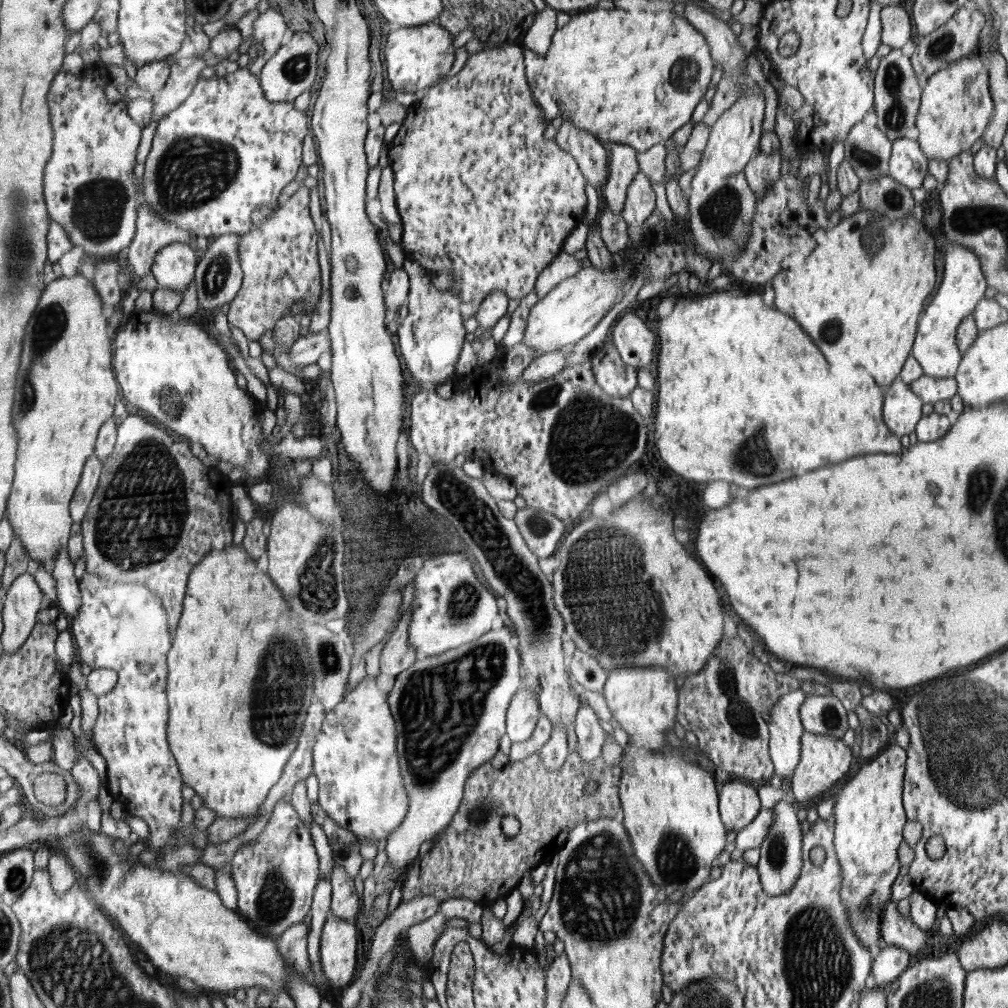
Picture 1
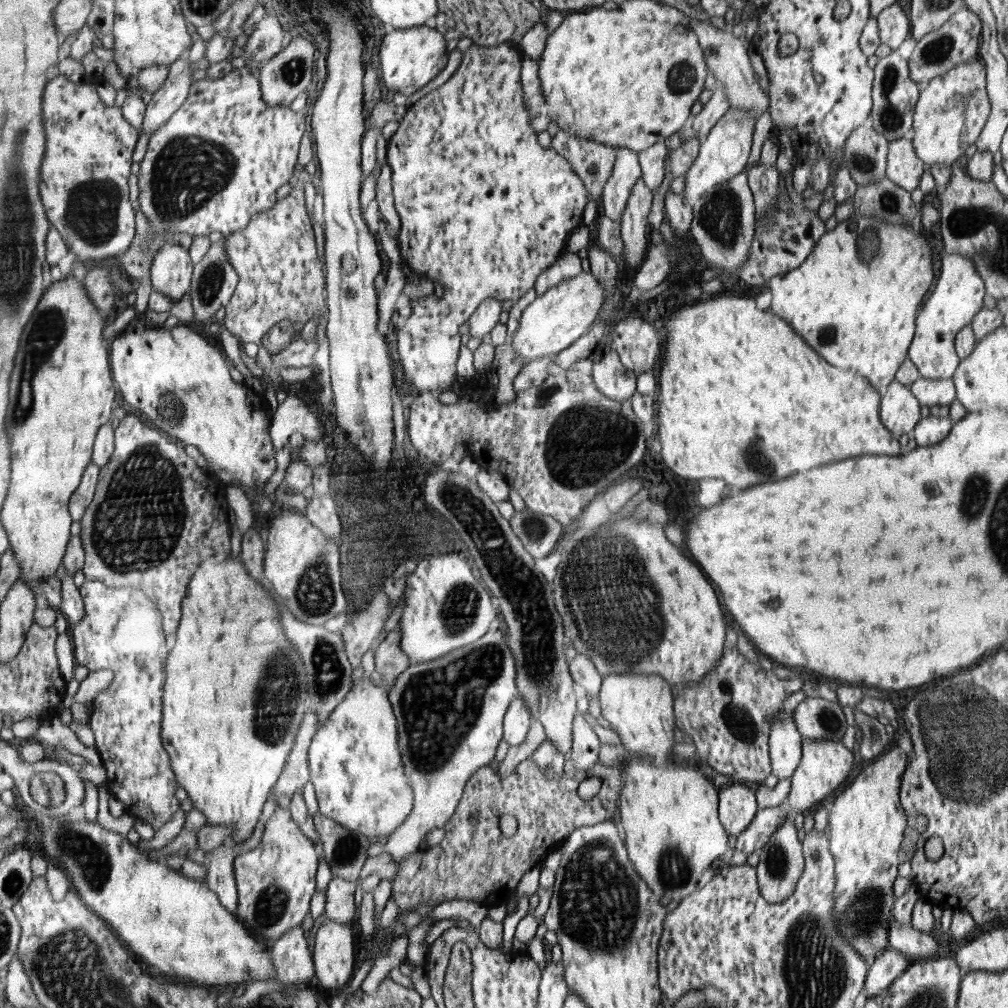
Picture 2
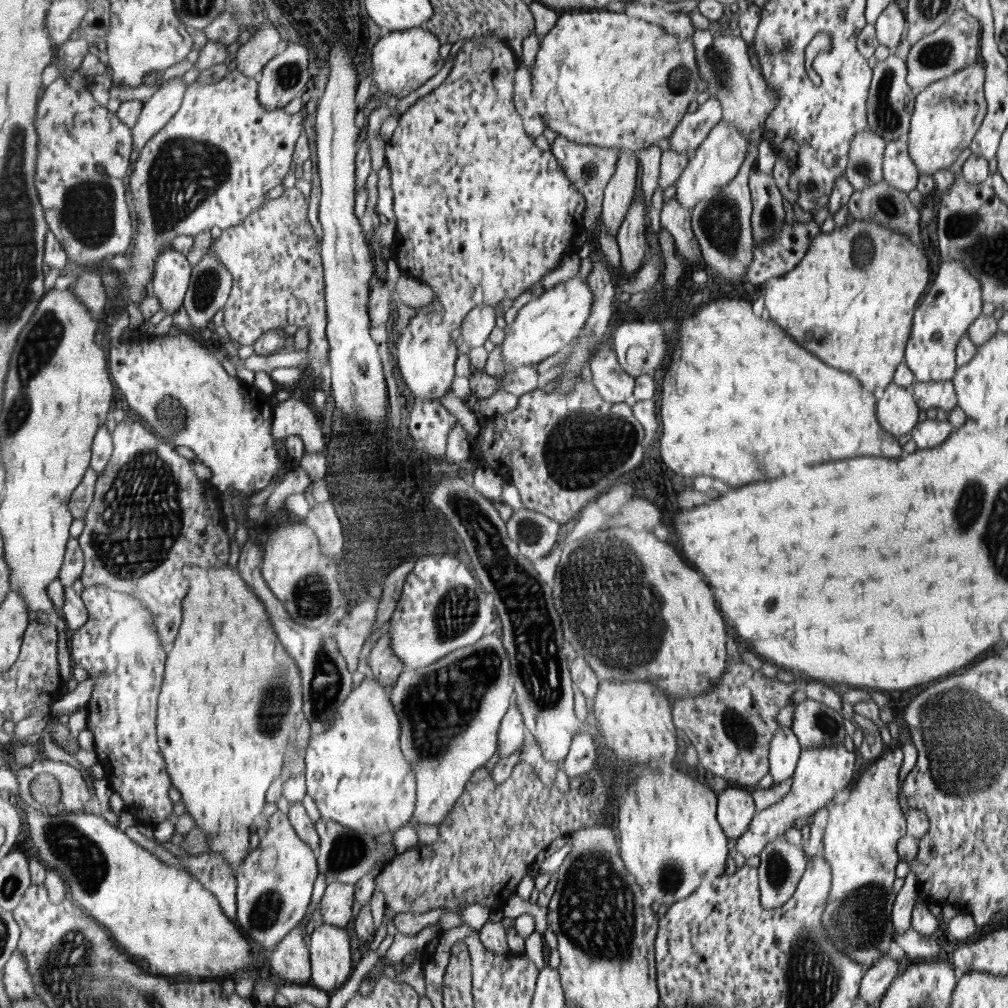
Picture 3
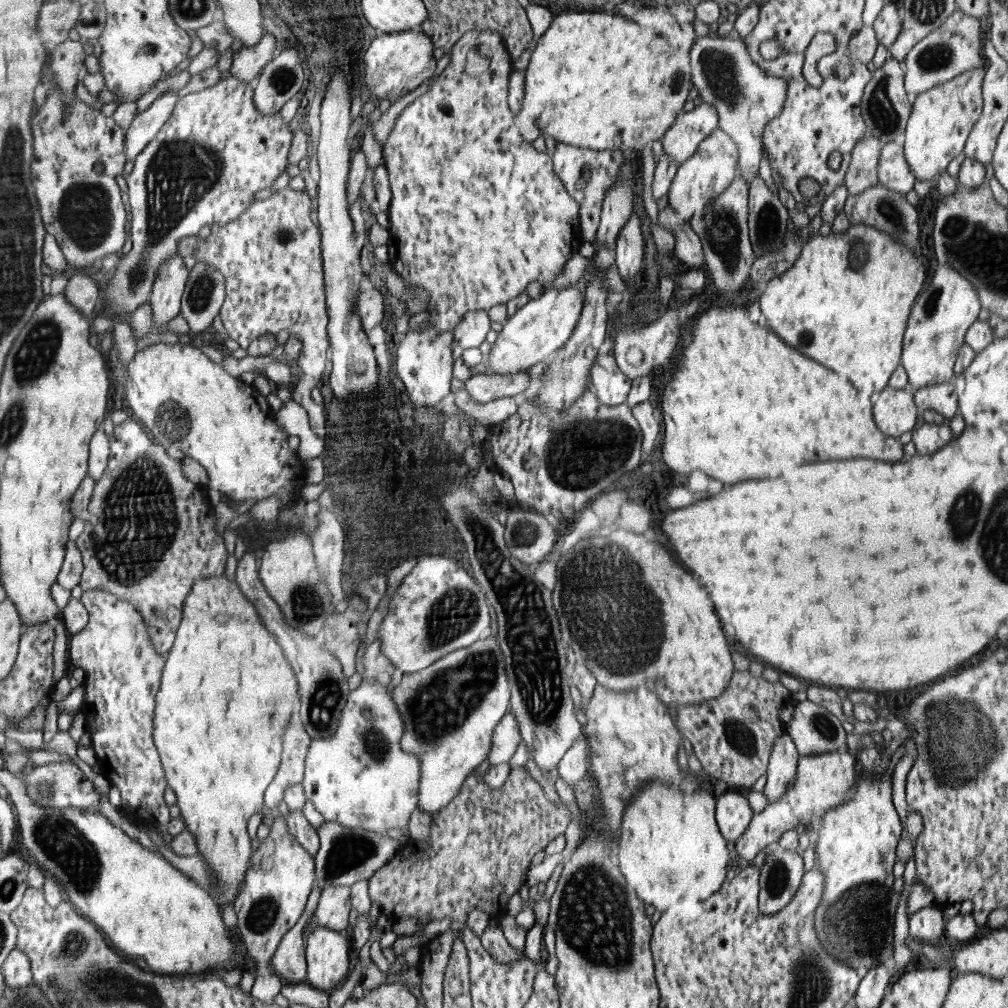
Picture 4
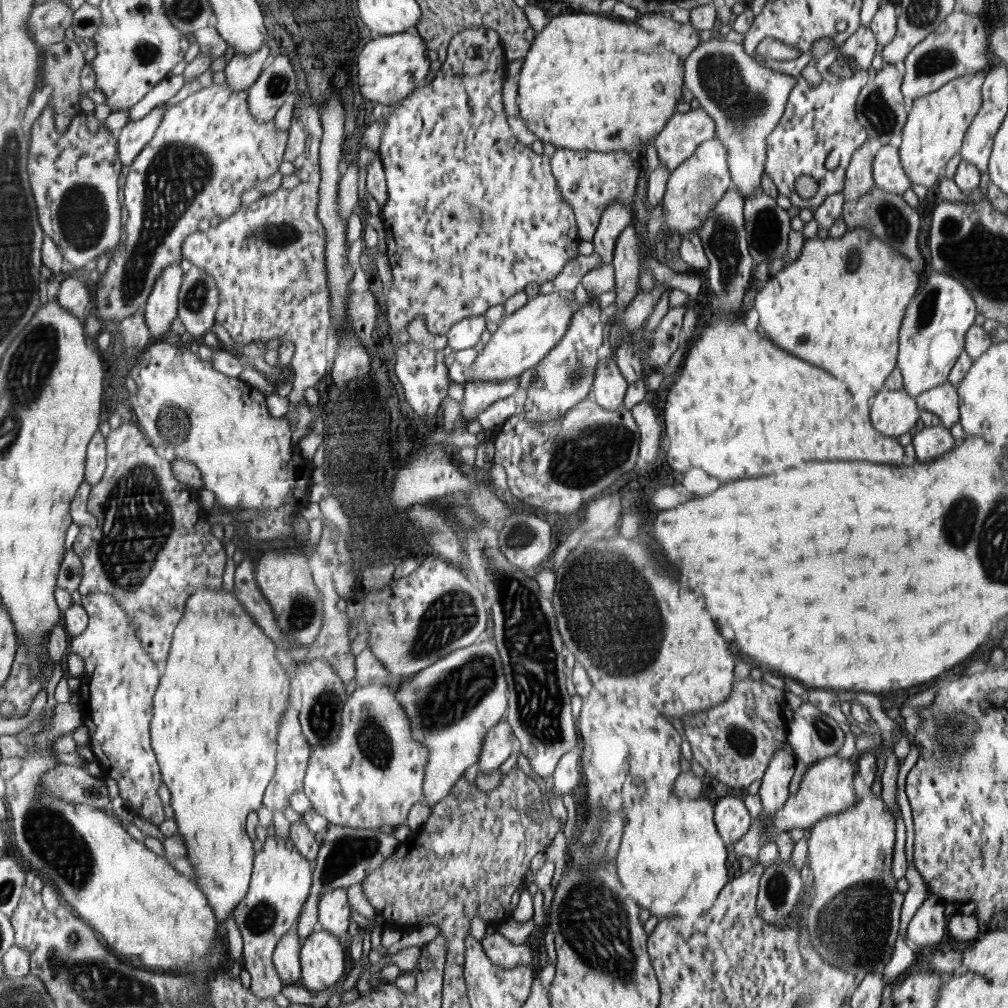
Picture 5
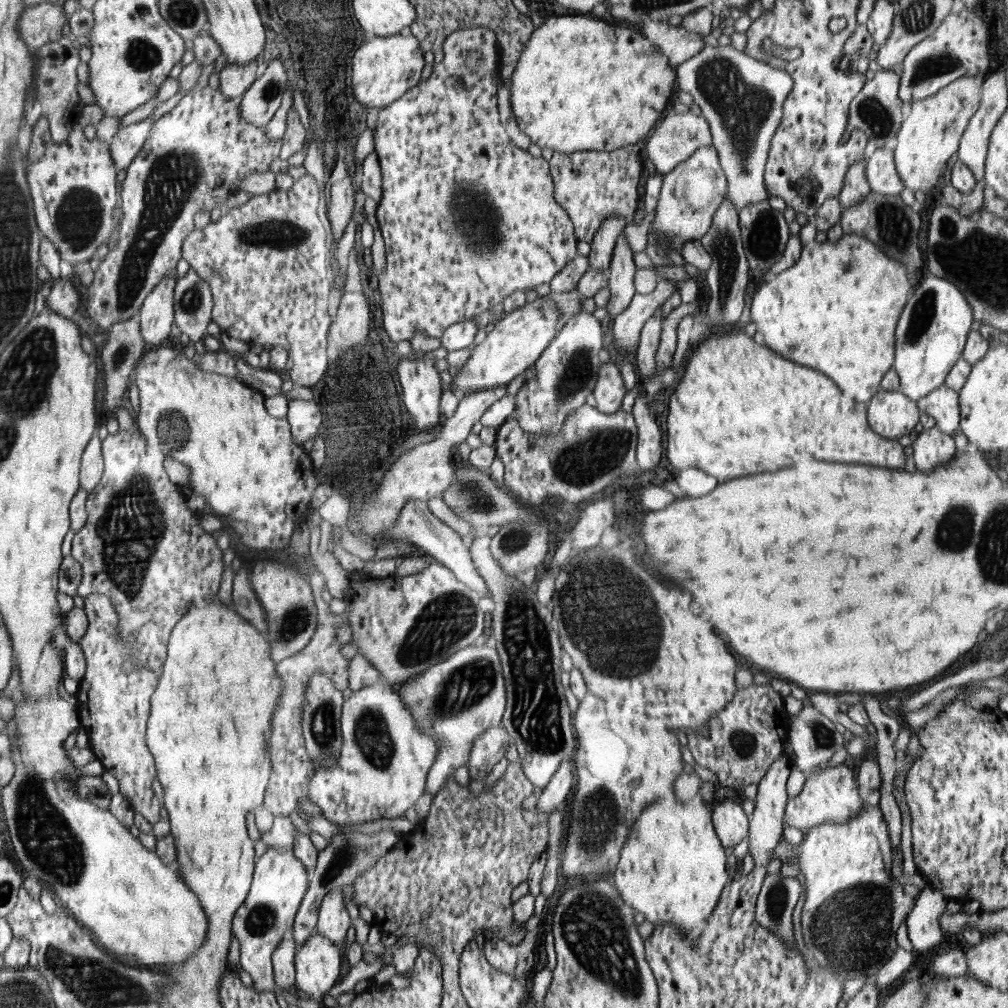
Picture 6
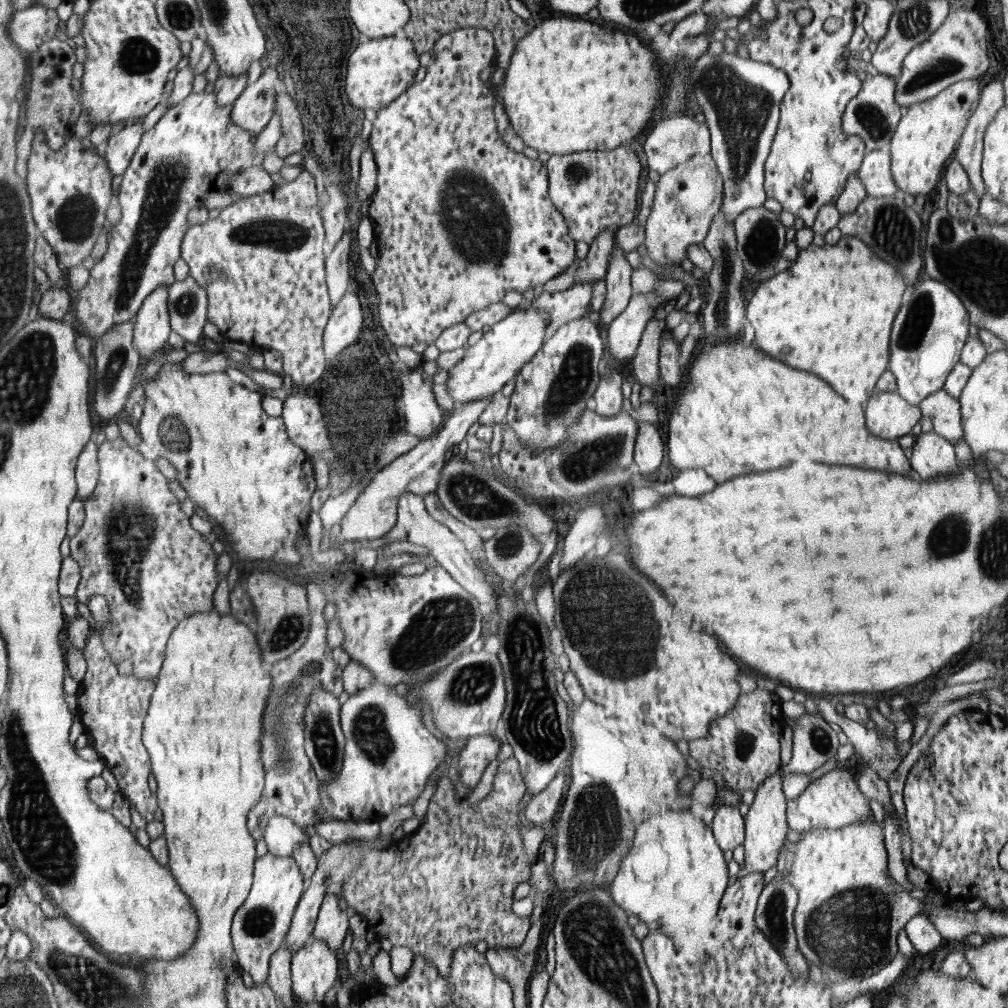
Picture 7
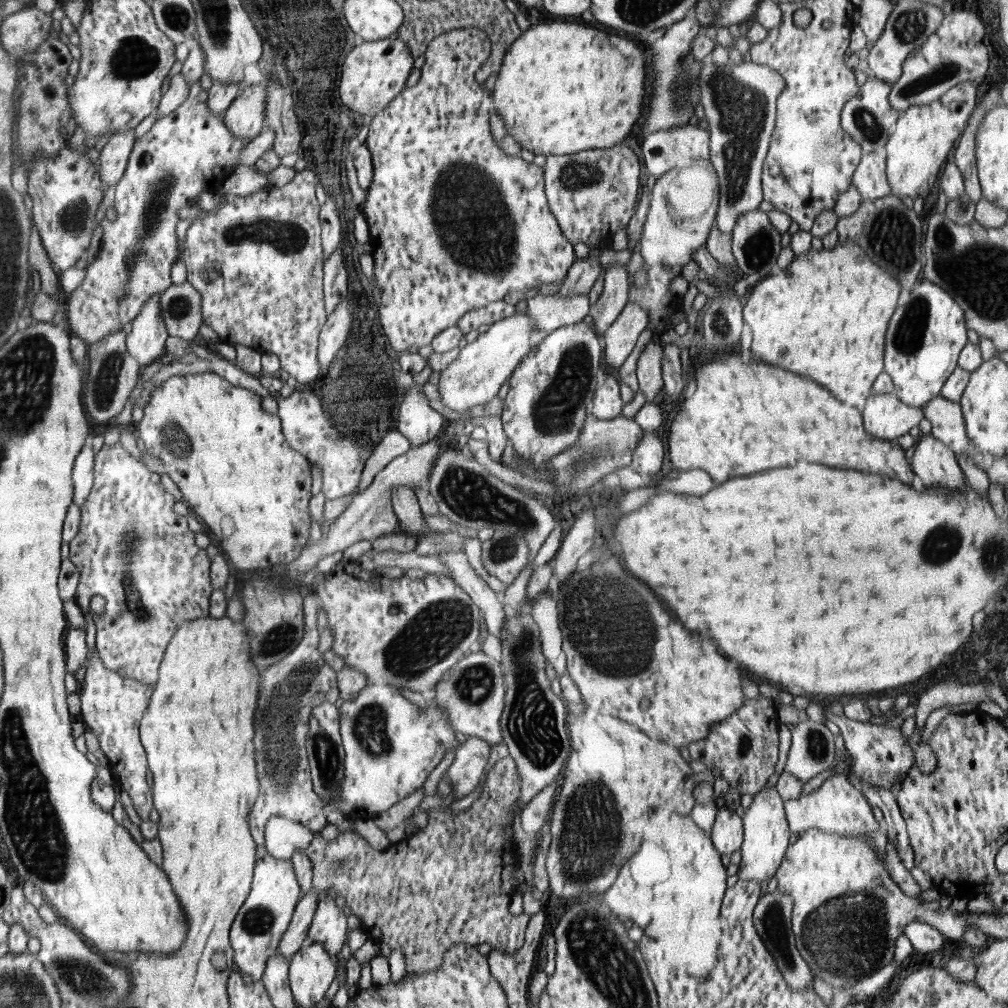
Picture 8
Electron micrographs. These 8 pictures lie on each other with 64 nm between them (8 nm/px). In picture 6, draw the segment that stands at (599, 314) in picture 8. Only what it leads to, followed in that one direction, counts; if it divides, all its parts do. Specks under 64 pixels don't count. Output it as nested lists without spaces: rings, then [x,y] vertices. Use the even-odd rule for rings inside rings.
[[[622,233],[613,249],[608,271],[610,301],[605,307],[608,310],[608,322],[629,306],[635,294],[634,274],[637,270],[632,259],[633,253]]]

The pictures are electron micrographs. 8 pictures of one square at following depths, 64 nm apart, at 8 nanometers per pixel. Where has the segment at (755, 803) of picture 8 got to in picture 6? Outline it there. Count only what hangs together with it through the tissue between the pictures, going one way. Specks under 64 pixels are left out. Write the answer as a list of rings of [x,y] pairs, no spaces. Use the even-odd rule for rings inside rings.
[[[782,755],[780,759],[774,762],[770,768],[771,772],[767,773],[765,779],[758,786],[758,792],[756,795],[756,806],[752,811],[752,819],[750,819],[750,838],[748,844],[748,852],[754,860],[755,867],[766,867],[772,860],[774,848],[779,846],[780,838],[784,834],[784,810],[786,808],[787,799],[789,795],[786,791],[786,784],[789,775],[793,772],[791,770],[791,758],[786,755]]]

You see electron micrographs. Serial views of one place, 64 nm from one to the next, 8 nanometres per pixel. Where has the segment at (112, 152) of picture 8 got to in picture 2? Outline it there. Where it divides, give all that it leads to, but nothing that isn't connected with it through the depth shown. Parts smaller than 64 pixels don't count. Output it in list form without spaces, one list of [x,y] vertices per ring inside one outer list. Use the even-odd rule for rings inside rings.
[[[178,59],[169,68],[168,76],[160,89],[156,90],[146,106],[144,121],[140,130],[146,134],[153,134],[154,130],[162,126],[186,100],[192,85],[190,60]]]

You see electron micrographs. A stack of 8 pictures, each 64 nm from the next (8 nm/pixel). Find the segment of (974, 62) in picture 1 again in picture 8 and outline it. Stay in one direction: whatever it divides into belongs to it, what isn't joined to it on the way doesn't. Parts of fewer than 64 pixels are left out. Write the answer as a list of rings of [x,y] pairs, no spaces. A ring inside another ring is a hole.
[[[962,82],[950,88],[934,102],[905,110],[896,119],[894,132],[886,143],[886,176],[891,194],[900,198],[925,198],[938,180],[940,166],[946,162],[954,141],[965,130],[976,106],[977,83]]]

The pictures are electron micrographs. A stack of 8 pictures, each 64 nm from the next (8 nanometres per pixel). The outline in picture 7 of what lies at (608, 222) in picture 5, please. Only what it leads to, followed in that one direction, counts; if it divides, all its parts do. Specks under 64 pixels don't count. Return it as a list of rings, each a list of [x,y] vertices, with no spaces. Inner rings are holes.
[[[609,229],[589,245],[586,259],[582,260],[574,274],[574,285],[580,282],[594,282],[607,274],[611,252],[615,247],[615,233],[618,229]]]

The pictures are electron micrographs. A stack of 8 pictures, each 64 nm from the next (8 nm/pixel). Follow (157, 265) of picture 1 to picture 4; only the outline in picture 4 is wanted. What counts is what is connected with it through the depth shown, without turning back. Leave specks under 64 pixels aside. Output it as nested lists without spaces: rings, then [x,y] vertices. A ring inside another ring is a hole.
[[[176,256],[163,263],[149,297],[154,329],[164,326],[180,314],[181,297],[188,278],[189,271],[182,257]]]

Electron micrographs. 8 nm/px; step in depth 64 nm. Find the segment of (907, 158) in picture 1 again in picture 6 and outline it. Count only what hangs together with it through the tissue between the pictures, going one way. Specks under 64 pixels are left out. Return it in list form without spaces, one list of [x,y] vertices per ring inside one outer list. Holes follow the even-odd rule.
[[[896,137],[888,140],[886,146],[878,147],[872,156],[866,159],[866,180],[872,192],[894,196],[900,195],[904,190],[904,182],[900,180],[894,164],[896,143]]]

